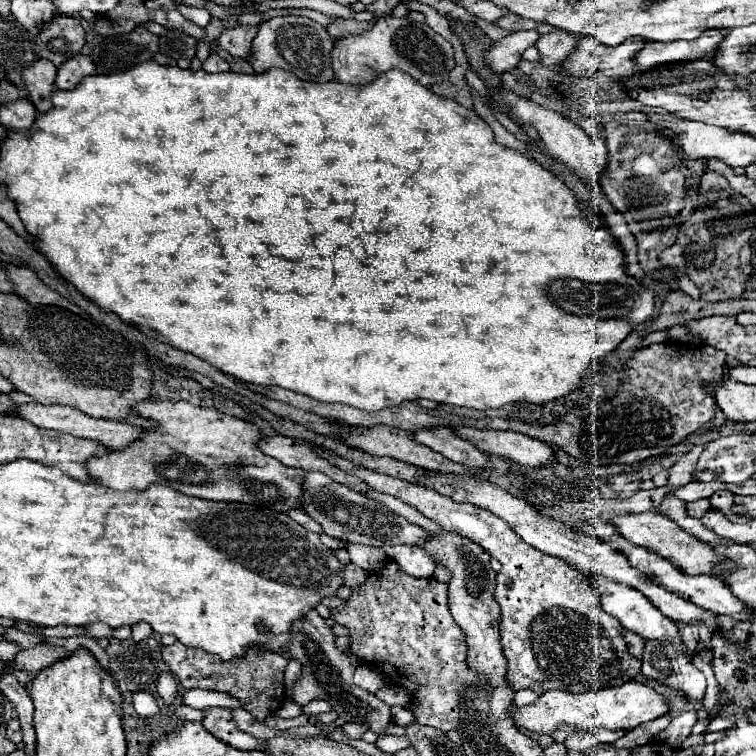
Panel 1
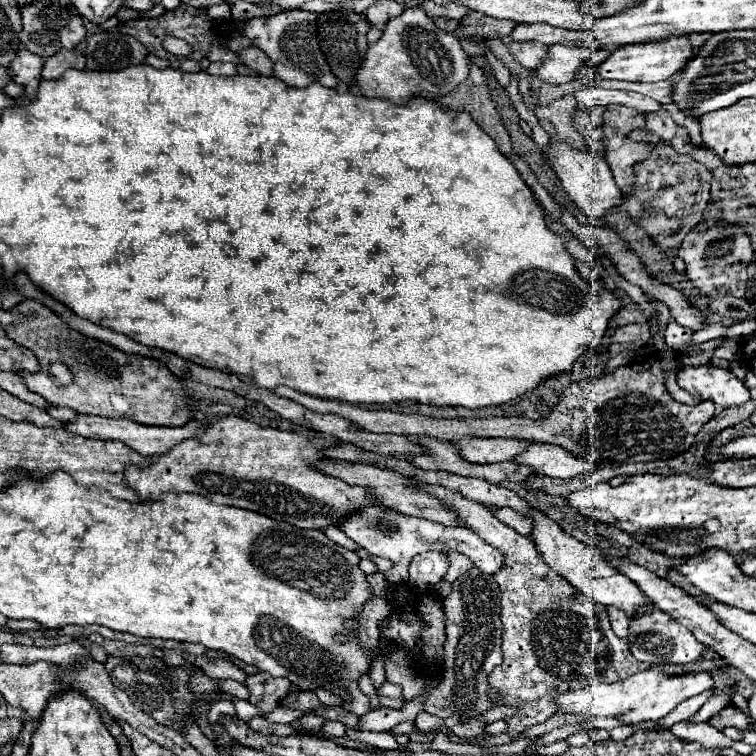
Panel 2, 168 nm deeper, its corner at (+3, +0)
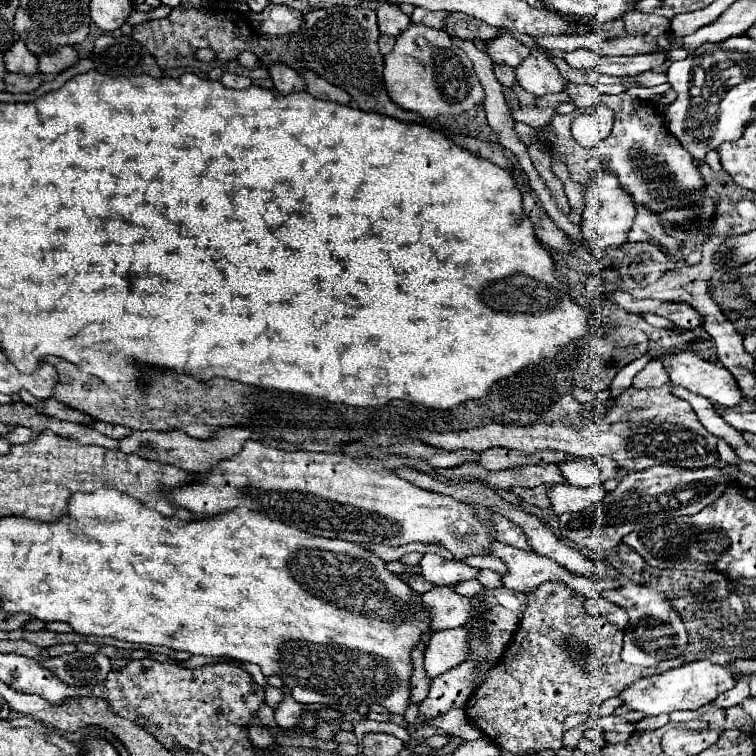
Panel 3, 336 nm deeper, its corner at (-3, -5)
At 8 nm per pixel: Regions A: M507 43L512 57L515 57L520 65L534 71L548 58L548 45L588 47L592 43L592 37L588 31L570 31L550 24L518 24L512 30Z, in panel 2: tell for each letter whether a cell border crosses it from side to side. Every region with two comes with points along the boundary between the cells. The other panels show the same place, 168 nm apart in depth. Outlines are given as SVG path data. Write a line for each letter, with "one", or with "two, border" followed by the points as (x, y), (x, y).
A: two, border (509, 39), (511, 38), (516, 41), (537, 40), (546, 46)

